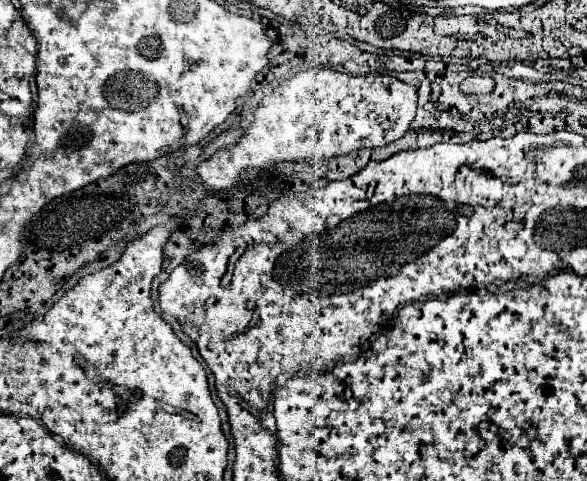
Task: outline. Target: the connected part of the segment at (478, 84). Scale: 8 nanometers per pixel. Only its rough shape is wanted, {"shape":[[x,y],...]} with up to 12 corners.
{"shape":[[468,77],[460,83],[464,95],[492,95],[492,77]]}

